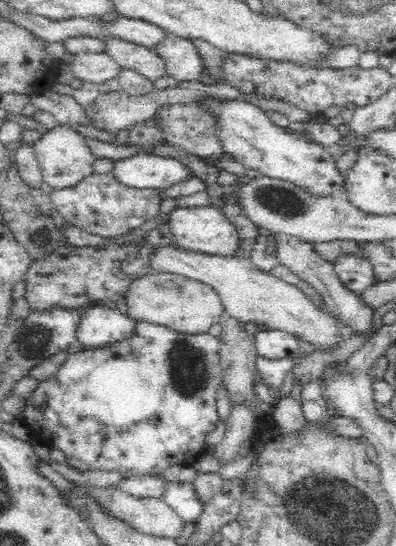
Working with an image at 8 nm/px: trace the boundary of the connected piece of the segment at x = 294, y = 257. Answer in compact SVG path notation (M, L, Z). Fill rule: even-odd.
M281 233L276 234L276 238L278 238L278 262L287 266L299 278L308 282L313 287L313 290L321 296L321 300L323 300L327 310L353 332L352 336L358 336L367 341L371 340L376 331L375 323L373 323L375 322L376 309L372 308L362 298L361 294L353 293L353 290L341 283L341 279L336 274L334 262L324 260L316 253L313 245L309 242L302 242L297 236Z

